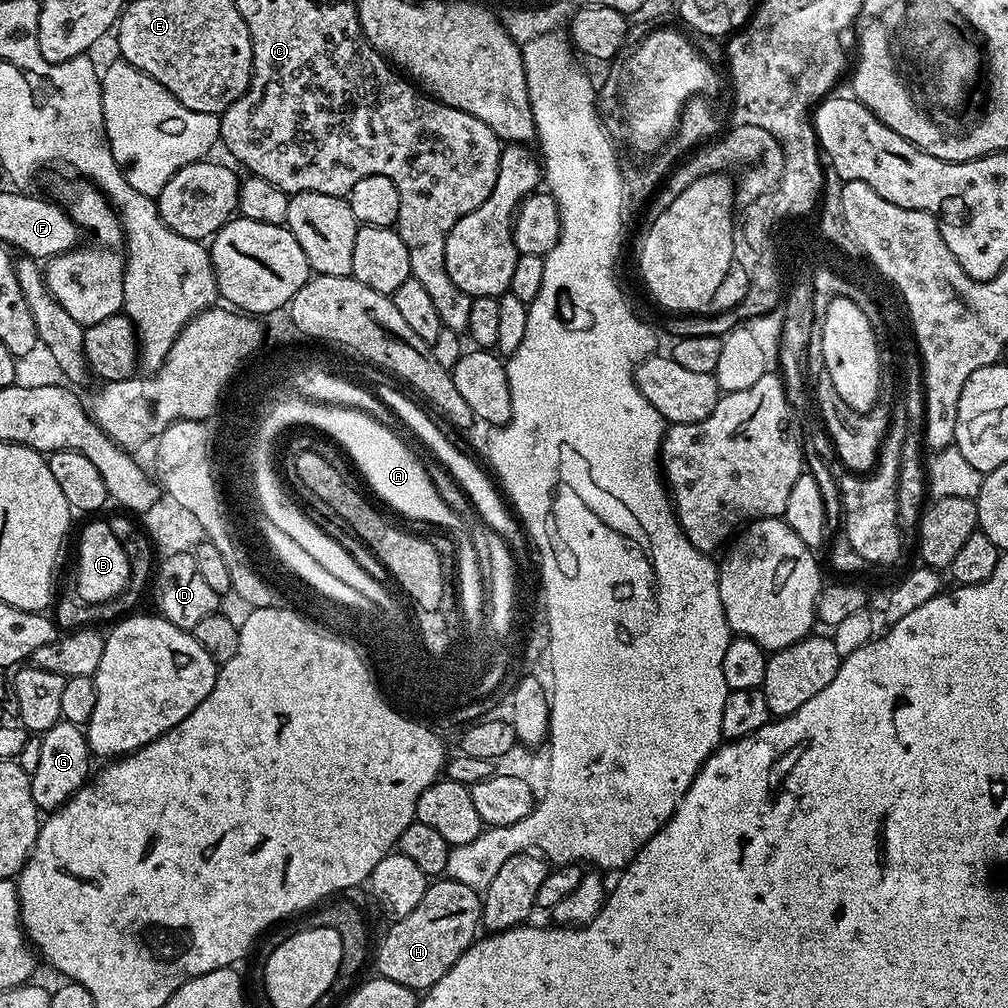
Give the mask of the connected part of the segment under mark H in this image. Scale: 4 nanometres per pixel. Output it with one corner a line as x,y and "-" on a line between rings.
447,878
431,881
422,894
422,902
410,910
410,914
399,917
388,928
380,940
380,949
375,949
376,968
381,977
398,982
413,990
427,990
462,958
462,954
477,939
476,927
482,924
482,896
462,882

